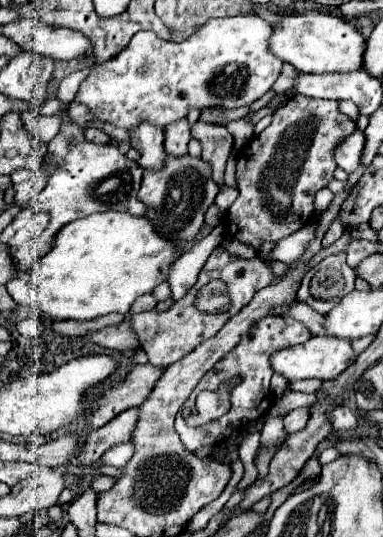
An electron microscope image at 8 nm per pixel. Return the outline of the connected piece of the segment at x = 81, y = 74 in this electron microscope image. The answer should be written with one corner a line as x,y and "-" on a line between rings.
90,65
90,67
86,67
86,69
80,69
80,71
74,71
74,73
70,73
68,77
64,77
62,81
60,81
60,85
58,85
58,97
62,99
62,101
66,101
66,103
70,103
72,99
74,99
74,93
78,91
78,85
80,85
80,81
94,69
96,65

